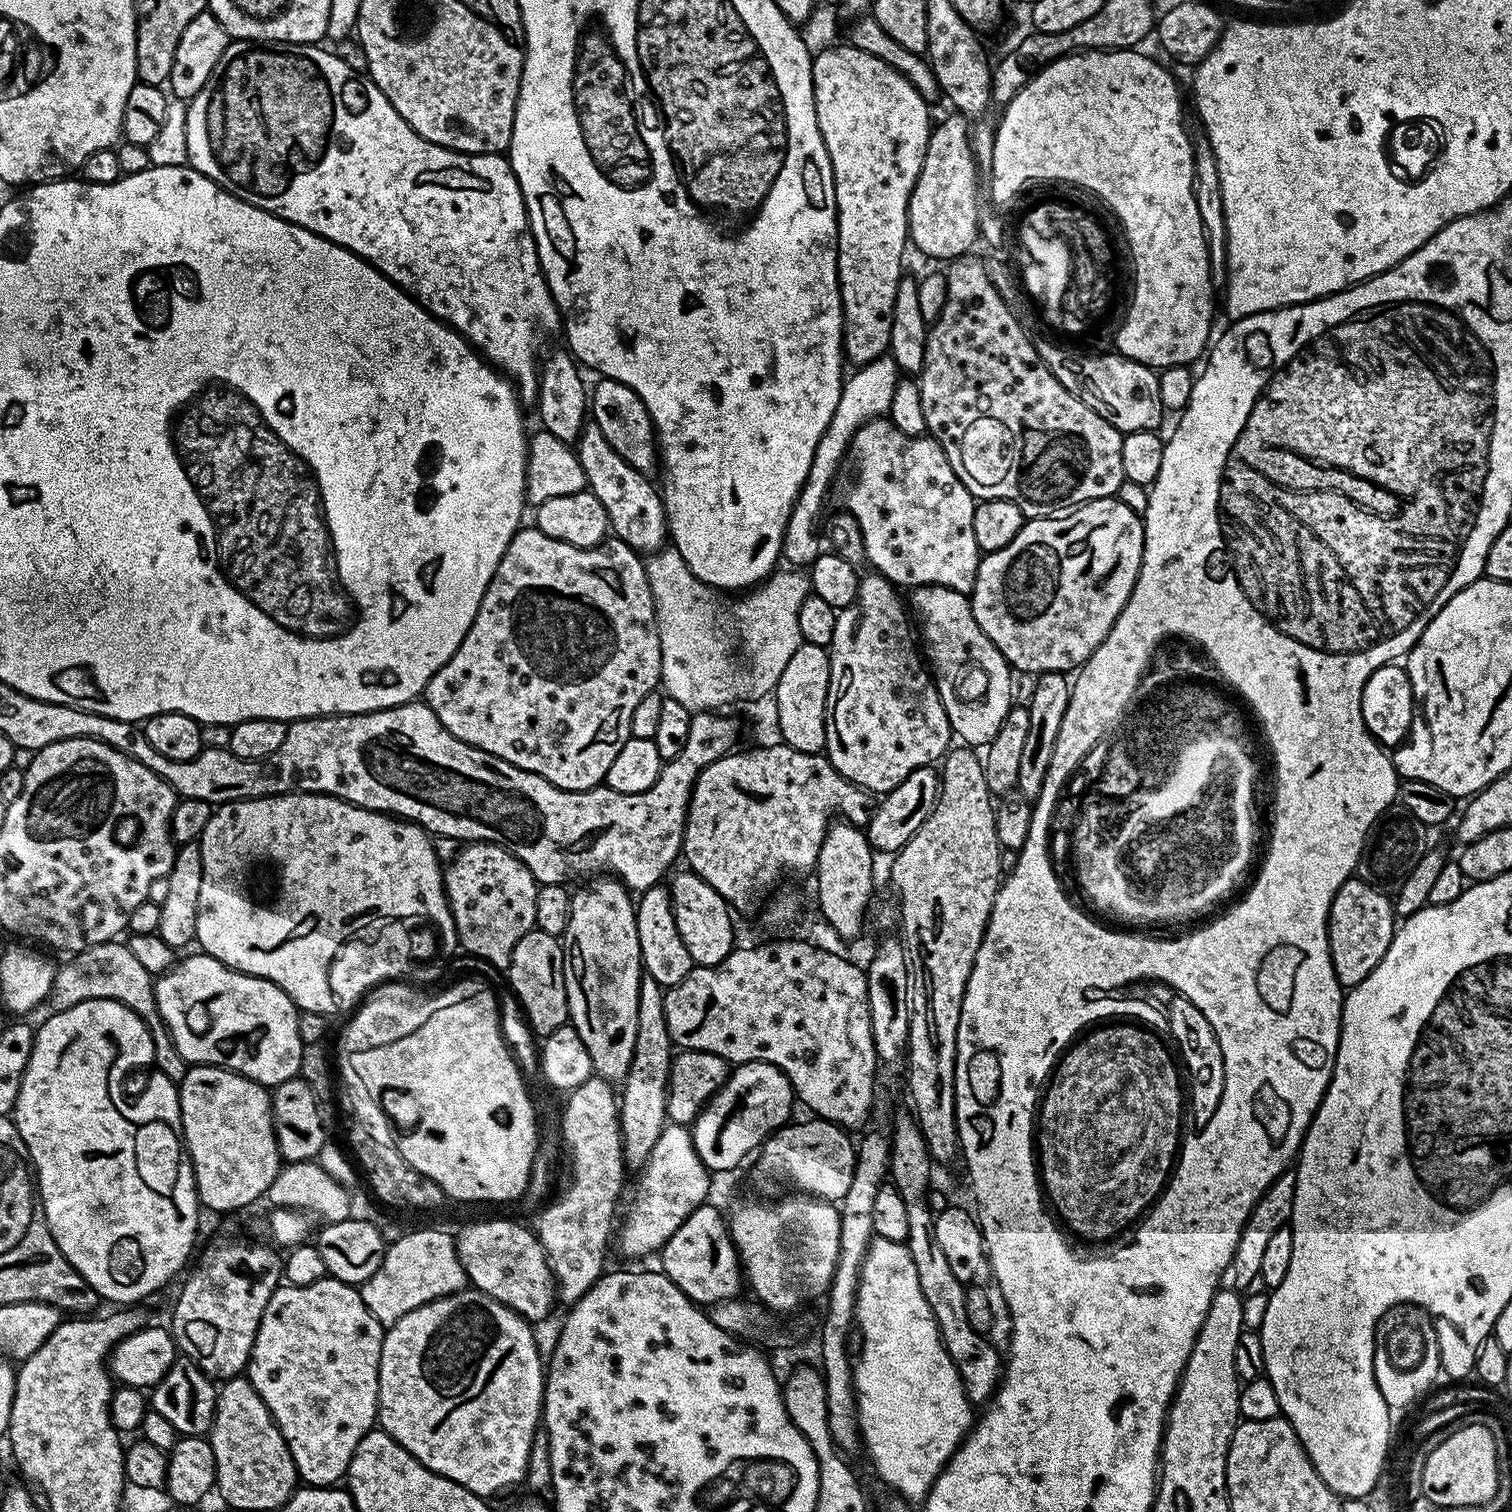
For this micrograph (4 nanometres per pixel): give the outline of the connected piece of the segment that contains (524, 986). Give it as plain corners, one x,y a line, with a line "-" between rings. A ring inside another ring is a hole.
539,930
525,934
514,946
512,961
508,963
506,975
512,983
511,991
515,993
523,1015
537,1037
549,1036
563,1024
569,1023
568,995
564,981
566,953
561,941
555,936

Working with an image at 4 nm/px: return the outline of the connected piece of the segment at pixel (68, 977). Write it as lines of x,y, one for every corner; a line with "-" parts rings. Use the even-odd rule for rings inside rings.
108,940
105,944
90,946
86,950
69,955
63,965
57,967
54,982
50,986
46,1004
52,1012
70,1010
70,1006
78,1006
78,1002
87,1000
113,1000
138,1014
147,1026
154,1042
155,1071
166,1074
166,1078
179,1082
188,1073
189,1064
178,1054
178,1046
174,1046
174,1038
158,1010
156,986
151,972
134,958
127,943

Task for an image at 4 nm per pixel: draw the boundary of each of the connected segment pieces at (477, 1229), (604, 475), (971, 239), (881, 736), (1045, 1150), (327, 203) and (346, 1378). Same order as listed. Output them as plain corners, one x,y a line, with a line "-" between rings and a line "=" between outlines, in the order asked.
476,1220
468,1224
454,1236
456,1253
464,1267
464,1275
471,1287
484,1292
490,1298
505,1304
529,1322
544,1320
552,1312
552,1303
557,1303
556,1281
552,1279
552,1271
548,1265
546,1254
540,1245
540,1238
531,1227
523,1228
512,1220
=
585,423
579,440
575,441
576,456
582,462
582,470
588,479
587,491
602,502
608,515
608,527
615,539
626,542
635,552
651,554
665,547
668,535
668,515
664,512
663,495
651,484
645,473
634,470
614,446
602,434
599,423
=
951,114
940,125
931,129
926,154
922,162
922,170
918,174
918,182
910,194
908,203
908,235
911,247
916,247
924,256
932,260
951,262
958,256
971,253
972,243
977,242
980,231
980,183
977,175
976,158
969,140
969,121
960,114
=
871,575
861,579
855,602
839,609
836,614
834,638
828,654
830,686
826,698
824,746
829,762
834,770
838,770
838,774
842,774
842,778
869,794
887,794
894,791
914,770
935,765
949,751
954,733
940,701
936,681
929,669
928,672
924,669
922,656
920,661
916,653
912,628
908,625
909,613
905,601
904,604
900,601
901,593
897,585
882,575
=
1096,1028
1089,1036
1084,1036
1064,1057
1048,1084
1044,1102
1040,1110
1038,1128
1038,1148
1040,1150
1040,1172
1048,1196
1056,1207
1056,1212
1068,1223
1068,1232
1088,1236
1102,1236
1107,1240
1111,1236
1119,1237
1124,1232
1126,1221
1134,1217
1140,1209
1145,1209
1148,1200
1153,1200
1160,1190
1160,1180
1167,1172
1172,1172
1172,1159
1176,1156
1176,1147
1180,1144
1180,1090
1182,1094
1182,1076
1176,1073
1177,1061
1172,1061
1170,1053
1156,1036
1143,1032
1140,1028
=
233,39
226,46
222,58
218,58
218,66
214,66
206,86
202,86
202,90
198,90
198,94
188,101
186,150
188,164
213,180
219,188
225,188
227,192
246,202
257,204
272,216
289,220
292,224
342,245
343,248
349,248
351,252
373,264
402,291
413,296
428,313
460,333
493,368
511,381
521,401
537,399
540,390
538,361
545,351
544,343
547,342
548,335
561,331
562,317
560,309
556,307
556,299
548,289
548,279
540,269
536,239
532,237
532,228
528,225
528,211
524,205
522,190
518,186
518,178
512,172
511,163
503,155
469,156
467,152
451,152
448,148
422,138
404,121
402,114
394,110
386,94
378,90
374,81
350,70
350,66
346,66
346,62
342,62
335,51
328,49
327,52
324,46
253,43
251,40
237,39
=
325,1278
314,1282
310,1286
294,1286
288,1284
276,1289
276,1293
266,1302
266,1310
262,1314
262,1322
258,1326
258,1334
254,1338
252,1356
248,1359
246,1375
248,1380
258,1390
262,1402
270,1410
272,1420
278,1426
286,1446
296,1463
297,1477
305,1485
314,1488
326,1488
336,1486
341,1483
348,1475
348,1467
356,1453
358,1442
366,1433
373,1431
374,1425
378,1420
378,1401
380,1398
380,1351
384,1341
385,1329
366,1310
366,1302
362,1302
359,1291
353,1285
343,1284
340,1280

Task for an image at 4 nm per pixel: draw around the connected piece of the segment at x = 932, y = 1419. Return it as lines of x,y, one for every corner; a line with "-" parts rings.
873,1235
868,1244
864,1263
860,1268
859,1284
856,1290
854,1324
858,1330
860,1327
861,1340
860,1361
857,1359
854,1364
856,1418
860,1434
863,1437
863,1446
866,1449
867,1459
872,1459
872,1464
876,1467
877,1474
893,1488
893,1493
899,1494
908,1502
914,1502
914,1500
916,1502
923,1501
924,1497
928,1495
928,1492
934,1486
934,1482
938,1478
940,1471
943,1470
944,1465
956,1453
957,1446
964,1441
965,1436
968,1435
970,1429
973,1427
974,1412
972,1416
972,1411
974,1411
974,1408
968,1399
968,1395
964,1393
962,1378
958,1374
958,1370
954,1366
954,1362
950,1358
946,1346
942,1342
934,1314
930,1310
930,1306
918,1286
918,1270
914,1270
914,1258
910,1258
910,1250
907,1243
890,1242
890,1238

